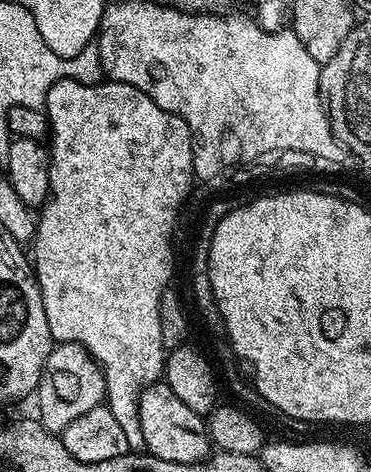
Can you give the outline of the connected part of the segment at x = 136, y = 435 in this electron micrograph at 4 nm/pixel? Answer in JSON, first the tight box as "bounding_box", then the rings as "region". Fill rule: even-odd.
{"bounding_box":[31,77,195,453],"region":[[[64,77],[62,81],[56,81],[55,84],[52,85],[52,87],[47,91],[43,108],[45,110],[45,114],[49,116],[49,137],[51,138],[47,145],[49,151],[49,200],[45,202],[35,221],[35,228],[31,238],[31,246],[33,245],[33,253],[31,249],[31,264],[37,279],[37,286],[41,292],[41,298],[43,299],[43,311],[47,311],[47,327],[51,329],[51,335],[53,336],[54,342],[82,345],[82,347],[89,352],[90,357],[92,357],[93,360],[100,365],[101,373],[105,377],[104,404],[109,406],[111,415],[115,415],[115,419],[119,423],[119,428],[122,429],[124,437],[127,439],[130,450],[134,453],[143,453],[146,452],[146,447],[145,440],[143,439],[143,427],[139,423],[139,403],[141,402],[141,396],[143,395],[146,387],[158,384],[158,382],[162,380],[165,372],[165,358],[167,356],[167,350],[165,348],[165,344],[163,343],[163,335],[159,335],[159,307],[161,306],[162,295],[165,294],[165,290],[170,288],[171,285],[169,276],[173,273],[173,245],[169,242],[169,240],[173,237],[173,224],[177,221],[177,212],[180,211],[181,204],[184,203],[185,196],[189,193],[189,188],[191,188],[192,185],[195,185],[195,178],[193,175],[193,137],[189,133],[187,123],[183,123],[183,119],[179,119],[174,113],[163,111],[143,91],[139,91],[130,85],[124,85],[118,81],[111,81],[108,79],[102,80],[100,83],[95,85],[80,85],[78,81],[73,81],[69,77]]]}

